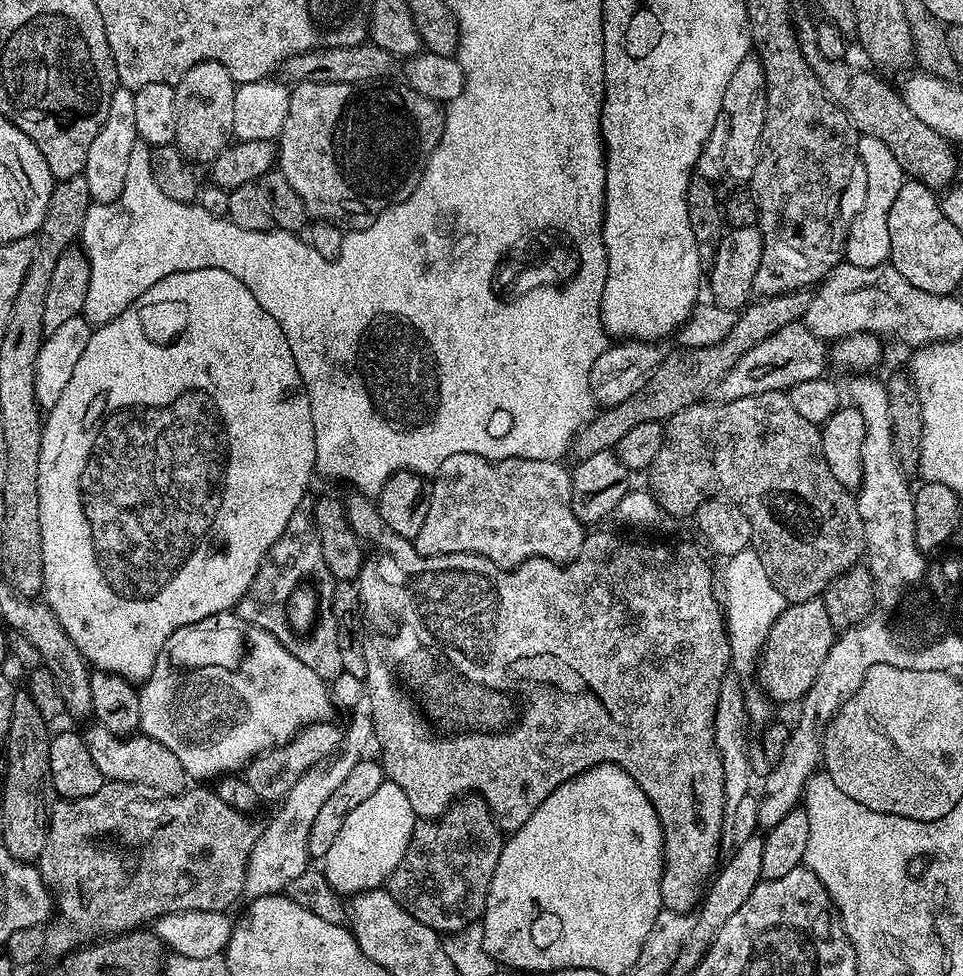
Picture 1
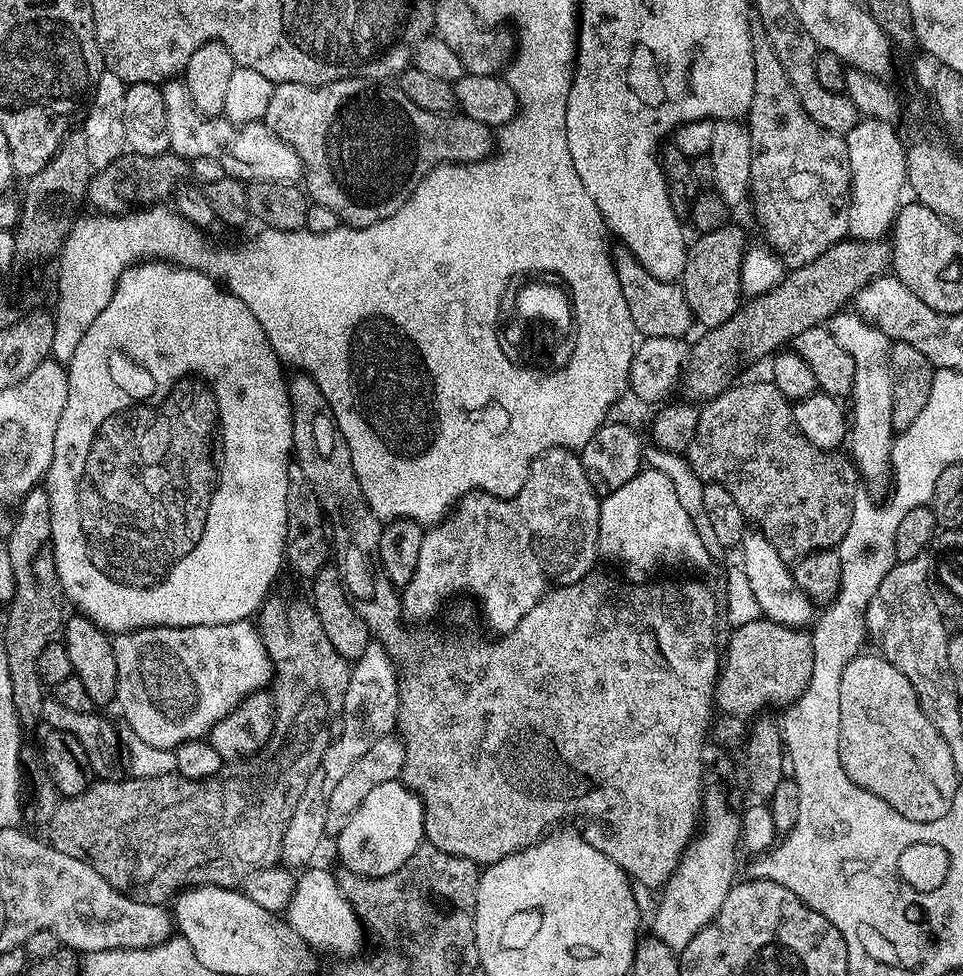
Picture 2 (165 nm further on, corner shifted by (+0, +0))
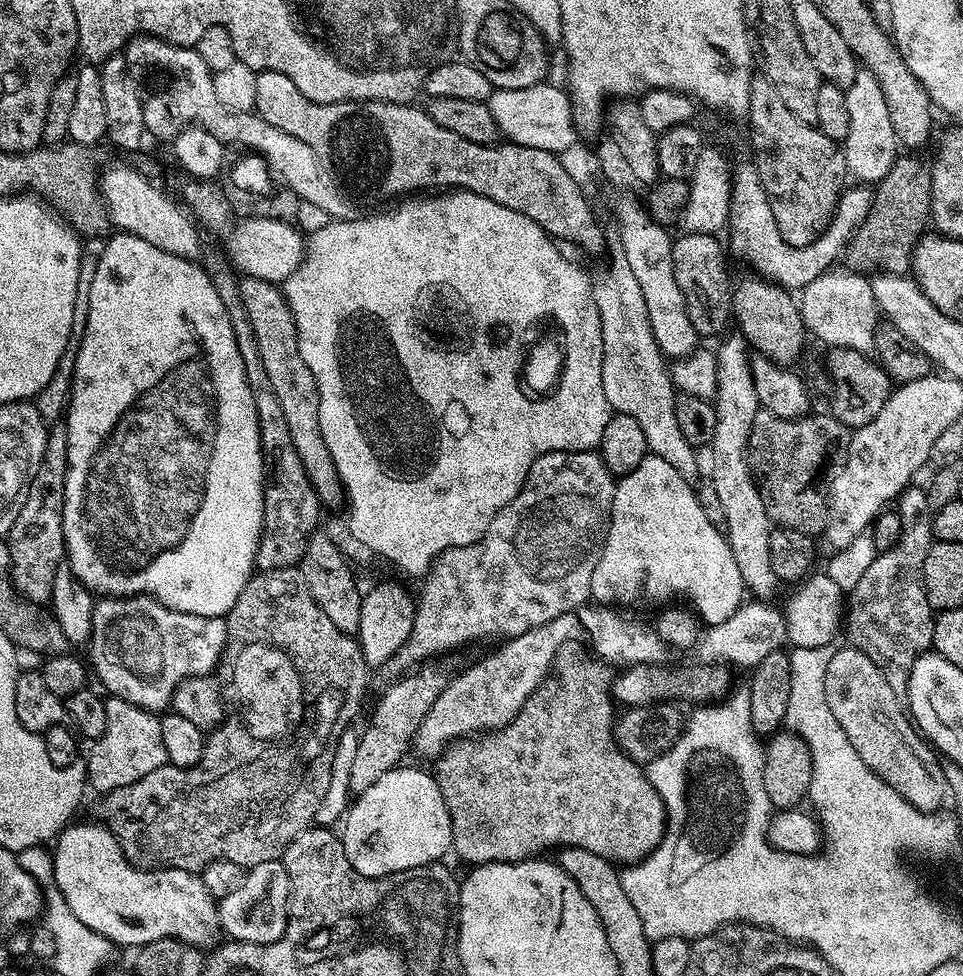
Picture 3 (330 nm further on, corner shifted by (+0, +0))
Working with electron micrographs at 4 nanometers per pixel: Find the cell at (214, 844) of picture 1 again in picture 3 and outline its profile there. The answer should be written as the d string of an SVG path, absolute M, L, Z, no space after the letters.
M299 567L279 568L269 572L257 571L251 580L246 582L242 594L238 594L238 602L229 610L226 617L228 625L228 643L224 646L224 655L218 665L218 680L222 685L222 695L226 705L226 715L215 728L207 733L199 764L192 768L179 768L166 763L144 778L139 778L132 785L116 788L113 792L103 793L96 812L99 823L109 828L116 835L130 864L138 868L181 868L187 872L199 873L210 862L229 860L250 869L255 864L280 860L284 850L299 832L304 831L314 821L315 812L326 798L330 785L331 767L333 765L335 747L339 736L353 723L352 719L360 712L360 703L364 700L364 691L368 688L368 672L370 666L365 662L360 649L360 641L355 635L338 630L322 610L318 610L318 602L310 598L310 590L306 590L306 582L302 578Z

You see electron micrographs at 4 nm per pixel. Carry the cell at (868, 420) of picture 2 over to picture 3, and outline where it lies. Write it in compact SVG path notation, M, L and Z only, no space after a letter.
M840 267L829 268L799 293L798 303L800 313L804 315L805 329L811 335L813 332L822 343L828 344L829 349L849 348L865 354L871 353L874 349L878 323L878 309L872 281L867 275L851 267Z

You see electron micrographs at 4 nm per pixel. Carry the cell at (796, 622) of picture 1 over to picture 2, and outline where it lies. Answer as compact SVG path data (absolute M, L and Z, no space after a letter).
M765 618L733 627L731 632L732 637L728 640L728 649L723 649L722 652L720 674L716 678L715 707L721 713L752 718L765 710L776 710L772 708L779 709L781 706L793 704L806 690L810 682L810 670L814 670L811 635L799 628L780 625L778 622Z

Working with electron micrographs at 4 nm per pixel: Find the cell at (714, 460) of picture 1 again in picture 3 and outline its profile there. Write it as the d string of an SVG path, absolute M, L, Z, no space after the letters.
M758 412L752 428L751 465L773 525L809 534L823 533L828 522L826 477L848 451L851 440L849 428L831 414L809 414L799 420L783 420L773 412Z

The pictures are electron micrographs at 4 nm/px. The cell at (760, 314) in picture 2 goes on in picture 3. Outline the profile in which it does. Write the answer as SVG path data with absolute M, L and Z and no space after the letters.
M897 155L886 178L875 185L870 214L866 214L846 249L847 263L853 269L876 268L872 270L884 274L904 274L911 269L916 244L925 235L932 214L932 170L916 156Z

